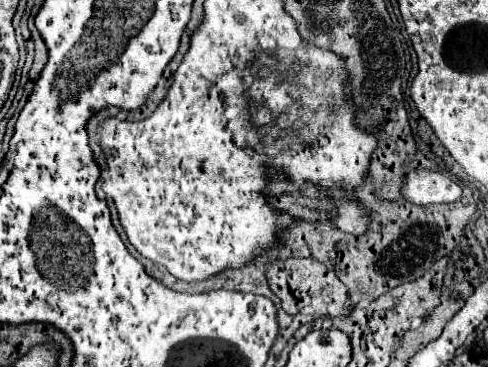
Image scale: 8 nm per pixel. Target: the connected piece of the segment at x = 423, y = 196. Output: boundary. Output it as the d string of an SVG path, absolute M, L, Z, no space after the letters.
M419 169L407 175L403 195L415 205L453 203L461 197L461 187L441 173Z

